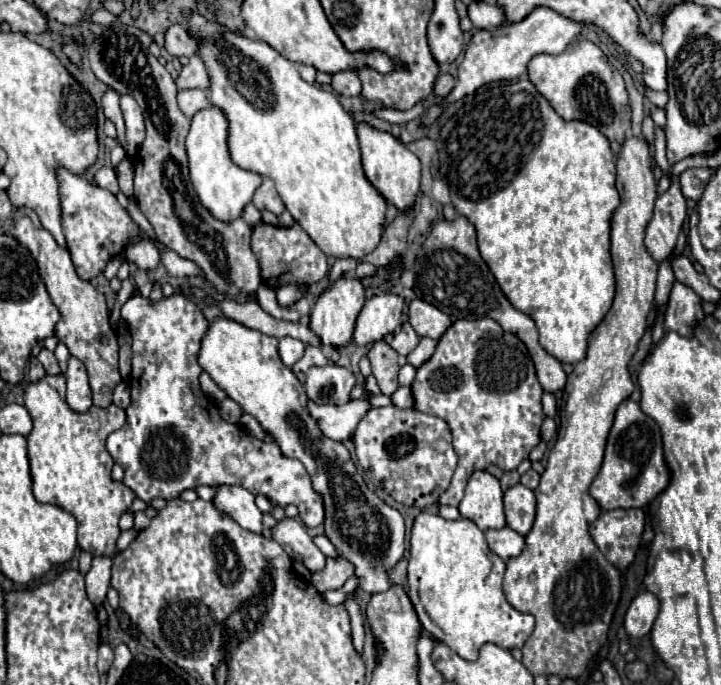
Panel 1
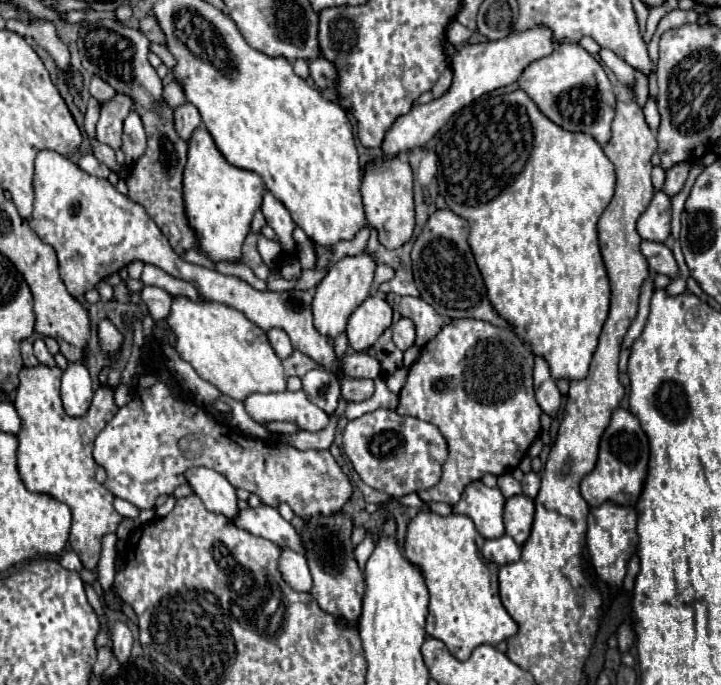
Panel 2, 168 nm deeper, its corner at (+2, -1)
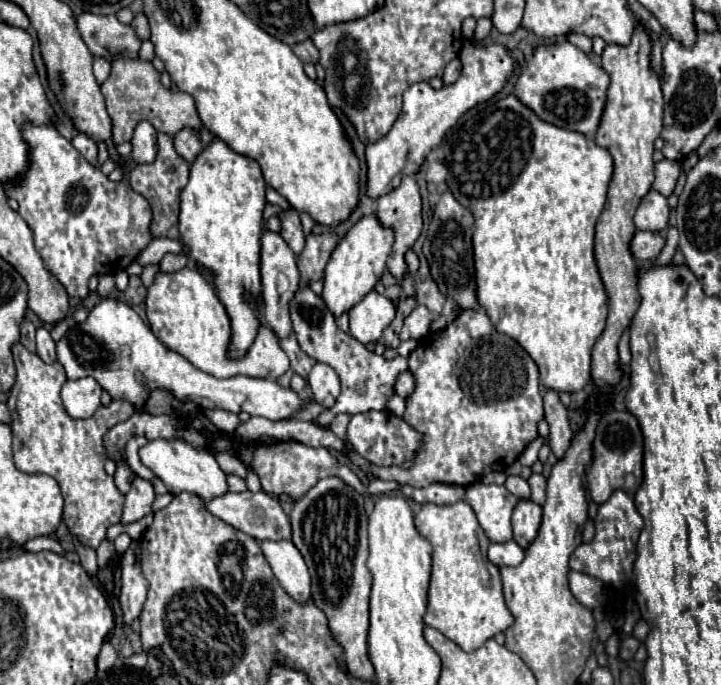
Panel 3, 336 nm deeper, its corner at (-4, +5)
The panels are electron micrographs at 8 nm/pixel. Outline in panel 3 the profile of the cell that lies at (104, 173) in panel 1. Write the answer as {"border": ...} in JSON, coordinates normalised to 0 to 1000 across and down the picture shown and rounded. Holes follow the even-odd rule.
{"border":[[[110,196],[101,201],[101,213],[115,225],[115,231],[129,239],[129,242],[137,242],[137,234],[135,234],[135,207],[129,201],[123,201],[121,196]]]}

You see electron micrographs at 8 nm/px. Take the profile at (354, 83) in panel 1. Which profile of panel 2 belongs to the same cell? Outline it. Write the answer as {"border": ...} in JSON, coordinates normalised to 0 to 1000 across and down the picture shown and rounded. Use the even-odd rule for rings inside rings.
{"border":[[[445,82],[429,88],[429,105],[431,105],[431,114],[437,117],[437,123],[440,123],[445,131],[456,128],[456,126],[467,117],[467,102],[465,102],[465,96],[462,96],[456,88],[445,85]]]}

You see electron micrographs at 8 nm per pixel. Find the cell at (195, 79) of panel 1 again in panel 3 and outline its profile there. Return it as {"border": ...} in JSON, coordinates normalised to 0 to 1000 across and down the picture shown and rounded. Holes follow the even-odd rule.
{"border":[[[160,88],[160,93],[154,93],[154,111],[140,126],[140,137],[146,143],[148,164],[157,175],[154,204],[157,204],[160,213],[182,204],[184,187],[193,175],[204,175],[215,184],[218,193],[232,193],[237,199],[243,199],[251,187],[262,184],[262,187],[276,193],[276,201],[279,201],[282,210],[293,207],[293,201],[295,201],[293,193],[279,184],[279,175],[276,175],[276,166],[270,161],[268,143],[262,137],[251,134],[251,131],[229,128],[221,117],[221,105],[212,99],[209,91]]]}

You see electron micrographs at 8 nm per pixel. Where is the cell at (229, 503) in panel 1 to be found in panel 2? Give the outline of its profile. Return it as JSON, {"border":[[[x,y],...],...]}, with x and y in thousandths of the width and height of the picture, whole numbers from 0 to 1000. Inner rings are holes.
{"border":[[[268,683],[257,689],[257,701],[265,709],[265,715],[282,730],[284,742],[293,747],[312,750],[315,756],[326,756],[329,742],[329,724],[326,712],[318,707],[318,701],[309,692],[301,692],[290,683]]]}

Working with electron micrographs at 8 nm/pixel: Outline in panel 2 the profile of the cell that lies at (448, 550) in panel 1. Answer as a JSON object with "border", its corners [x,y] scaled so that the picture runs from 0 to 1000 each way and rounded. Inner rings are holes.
{"border":[[[595,745],[578,747],[578,753],[567,762],[562,782],[562,812],[567,820],[584,826],[595,858],[589,923],[612,934],[634,964],[648,964],[664,940],[687,943],[720,920],[692,876],[692,829],[667,812],[659,785],[667,785],[667,780],[650,753],[609,753]]]}

